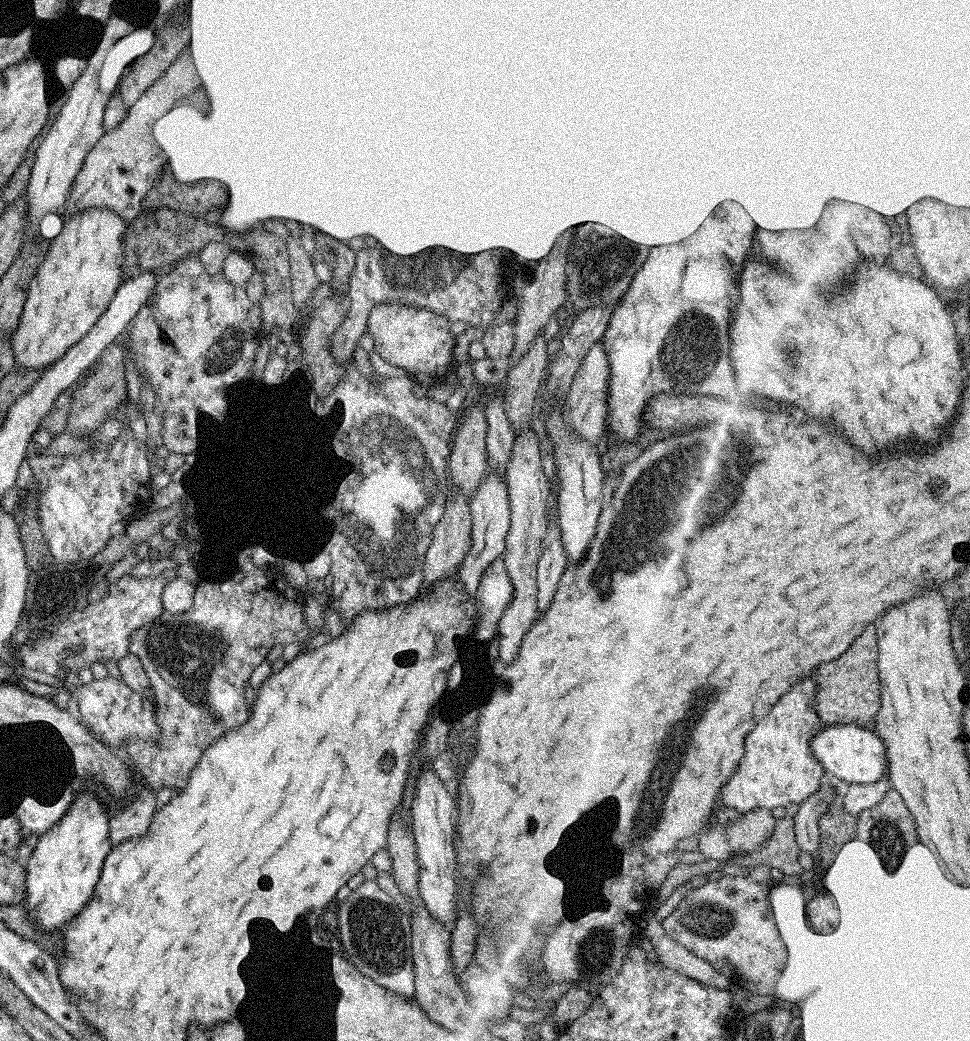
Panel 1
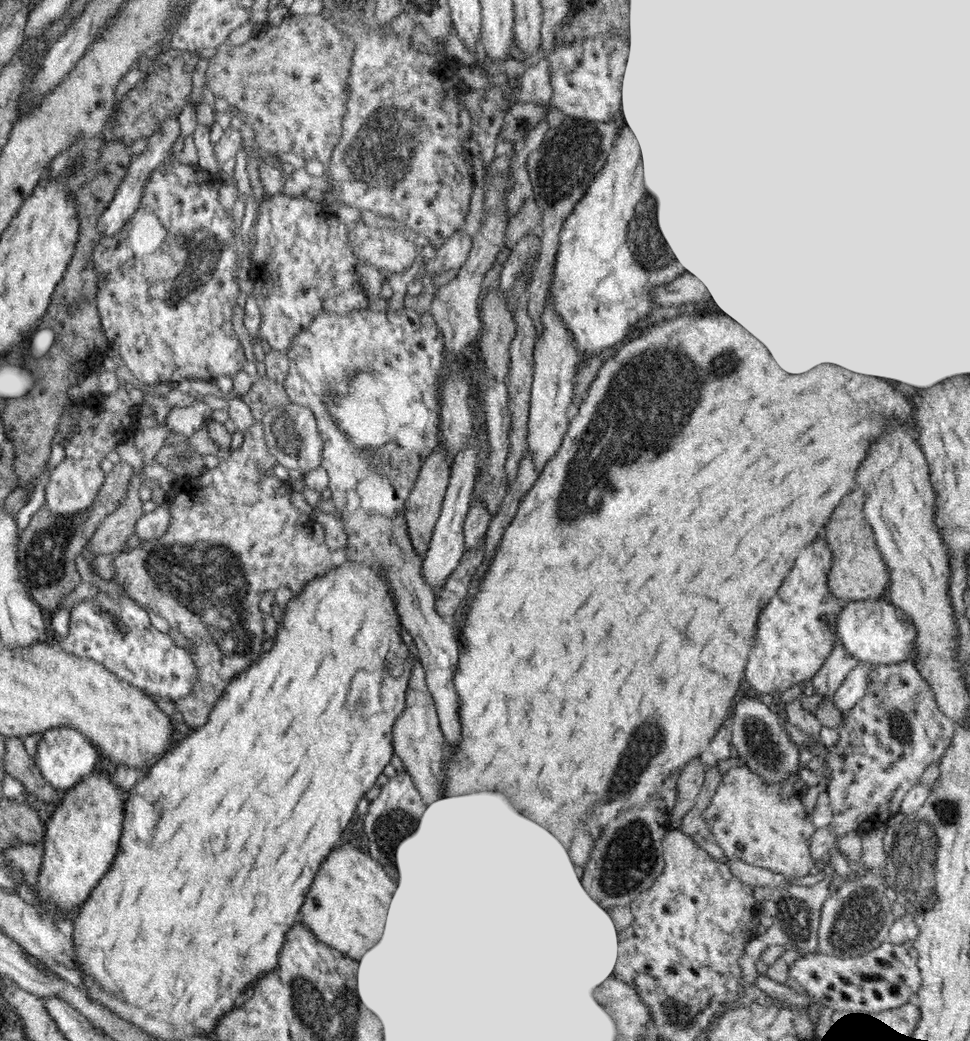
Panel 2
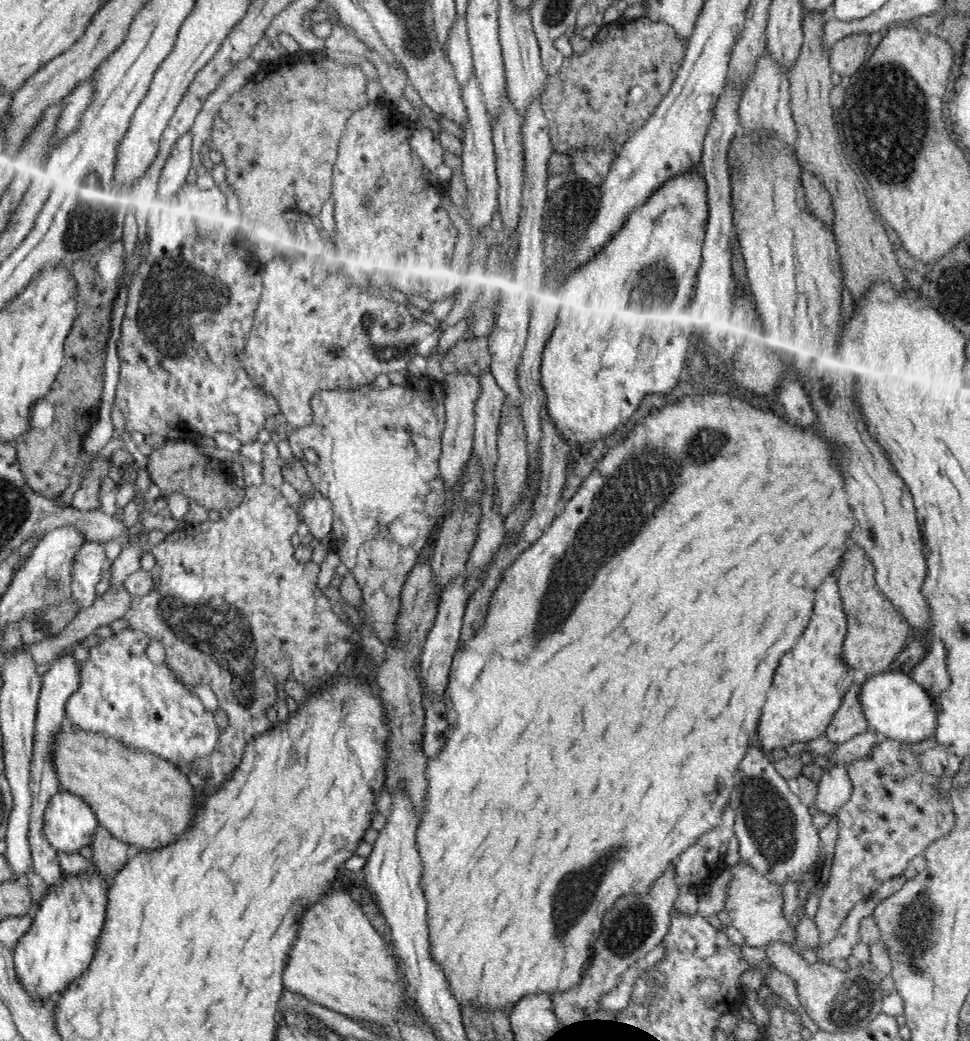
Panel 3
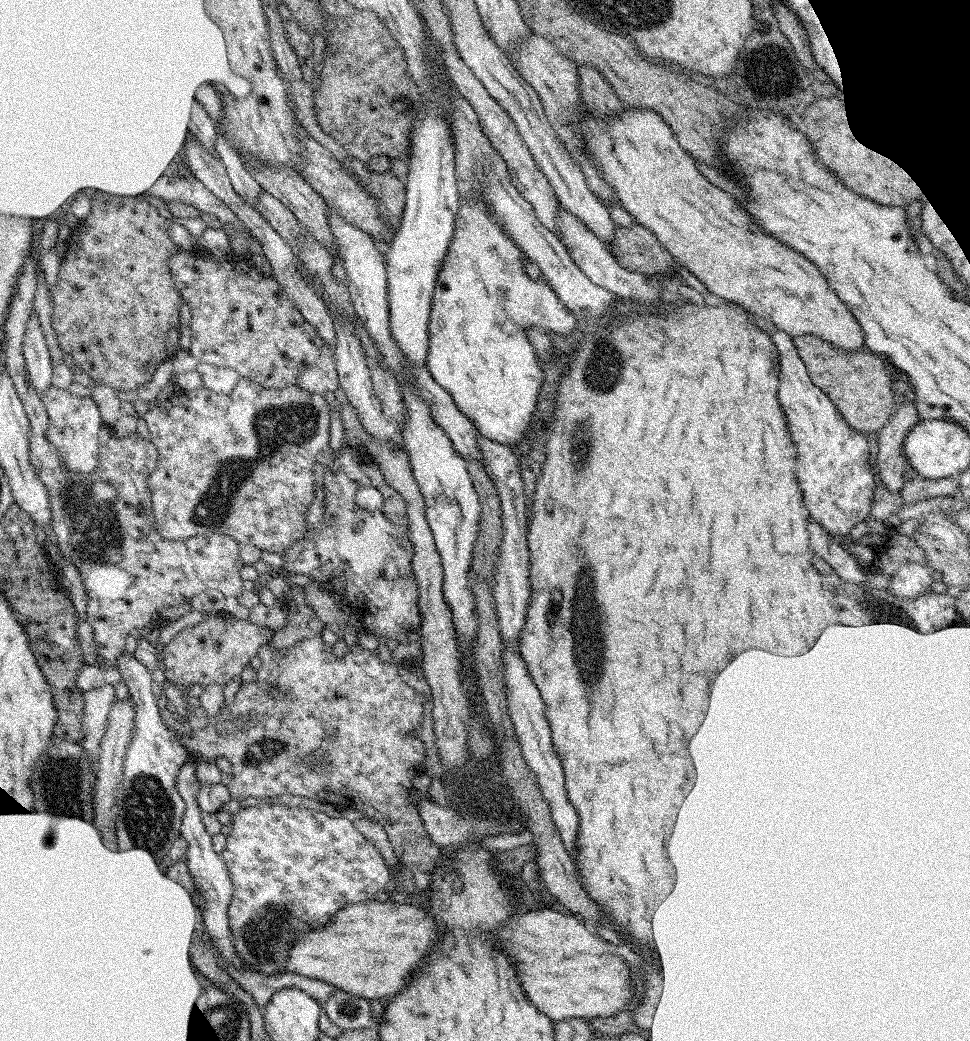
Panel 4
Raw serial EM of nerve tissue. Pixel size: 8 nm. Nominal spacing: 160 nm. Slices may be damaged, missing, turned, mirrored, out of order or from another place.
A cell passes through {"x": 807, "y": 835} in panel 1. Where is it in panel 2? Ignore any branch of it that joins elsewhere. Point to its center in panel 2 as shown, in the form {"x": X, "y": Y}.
{"x": 840, "y": 663}

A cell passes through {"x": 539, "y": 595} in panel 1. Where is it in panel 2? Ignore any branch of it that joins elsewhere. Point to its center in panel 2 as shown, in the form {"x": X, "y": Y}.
{"x": 554, "y": 358}

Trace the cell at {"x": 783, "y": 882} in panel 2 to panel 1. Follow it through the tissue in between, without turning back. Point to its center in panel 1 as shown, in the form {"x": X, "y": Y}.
{"x": 671, "y": 955}

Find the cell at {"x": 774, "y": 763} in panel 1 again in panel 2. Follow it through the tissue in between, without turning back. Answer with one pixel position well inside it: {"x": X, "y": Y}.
{"x": 796, "y": 632}

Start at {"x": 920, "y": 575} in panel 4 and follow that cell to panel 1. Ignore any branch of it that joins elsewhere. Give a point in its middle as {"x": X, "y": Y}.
{"x": 859, "y": 796}

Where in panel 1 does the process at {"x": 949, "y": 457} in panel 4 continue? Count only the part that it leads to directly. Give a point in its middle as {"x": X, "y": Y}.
{"x": 855, "y": 754}

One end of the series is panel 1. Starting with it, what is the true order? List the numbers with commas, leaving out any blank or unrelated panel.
1, 2, 3, 4

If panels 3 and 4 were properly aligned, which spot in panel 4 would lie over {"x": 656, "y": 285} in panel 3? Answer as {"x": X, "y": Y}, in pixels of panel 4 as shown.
{"x": 506, "y": 226}

